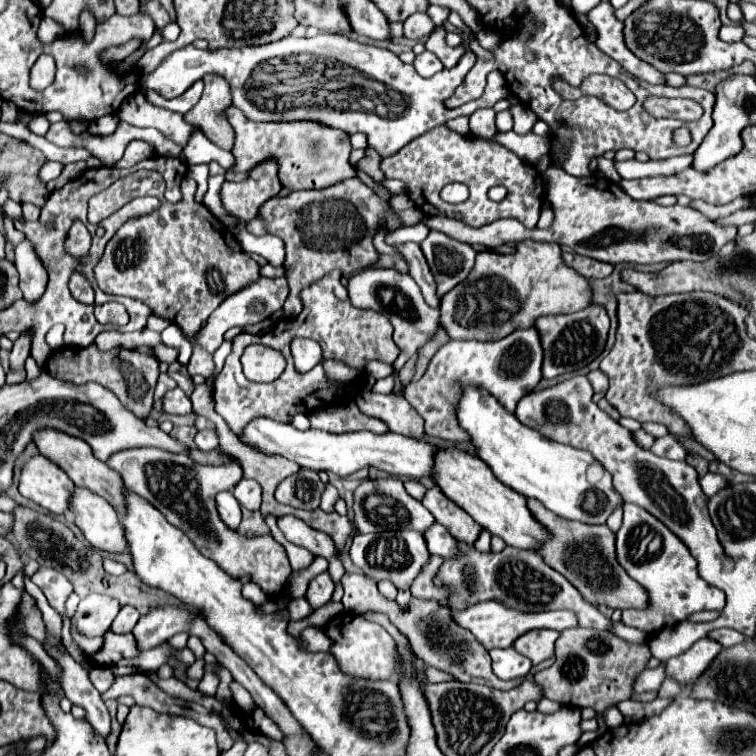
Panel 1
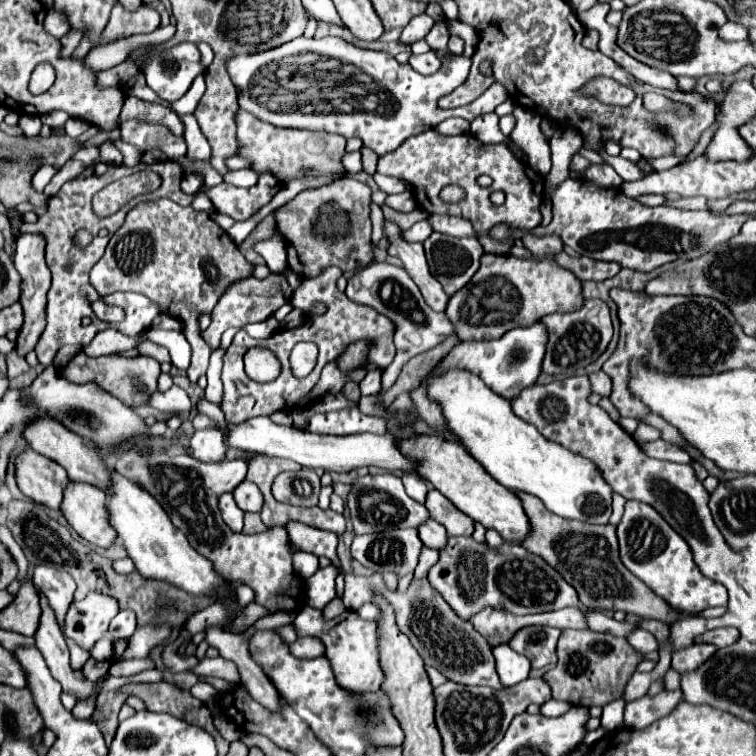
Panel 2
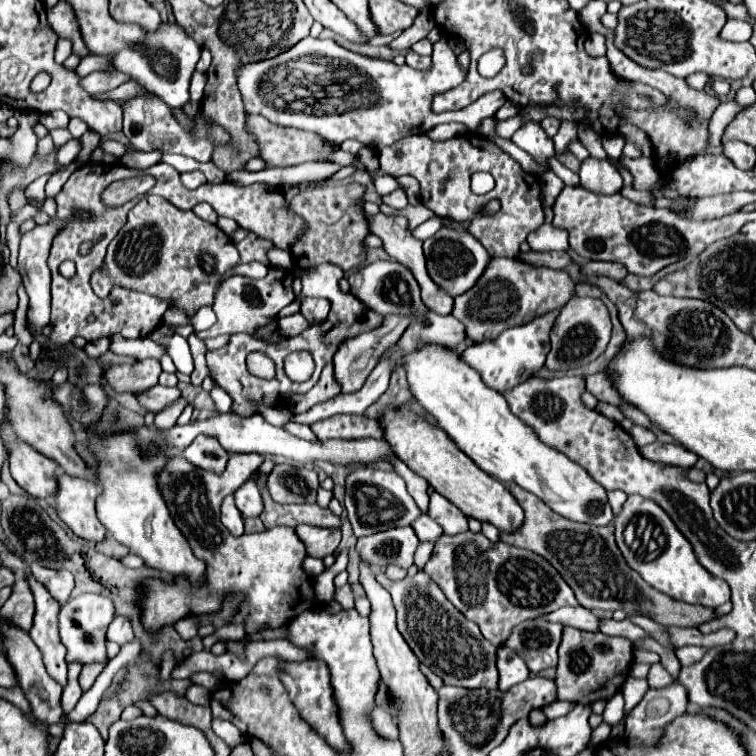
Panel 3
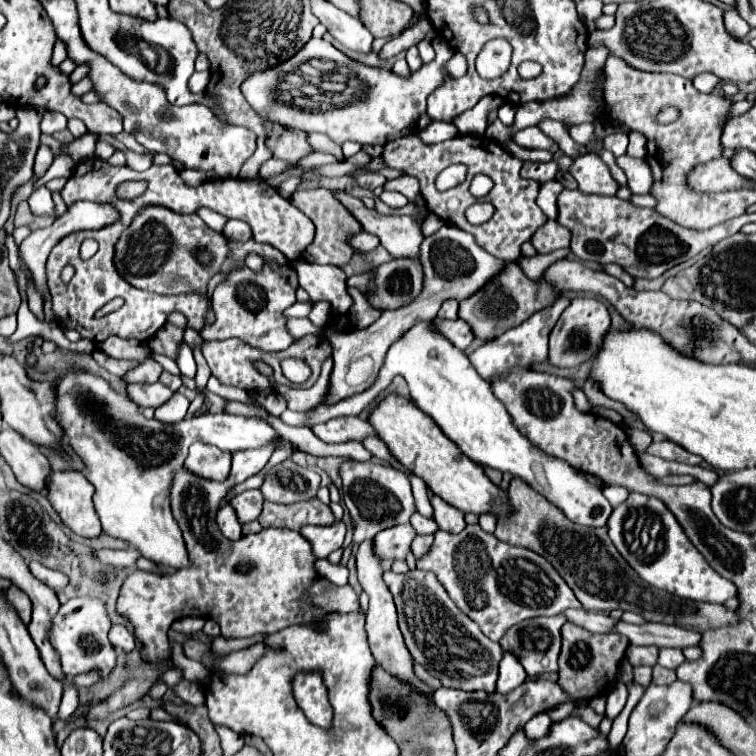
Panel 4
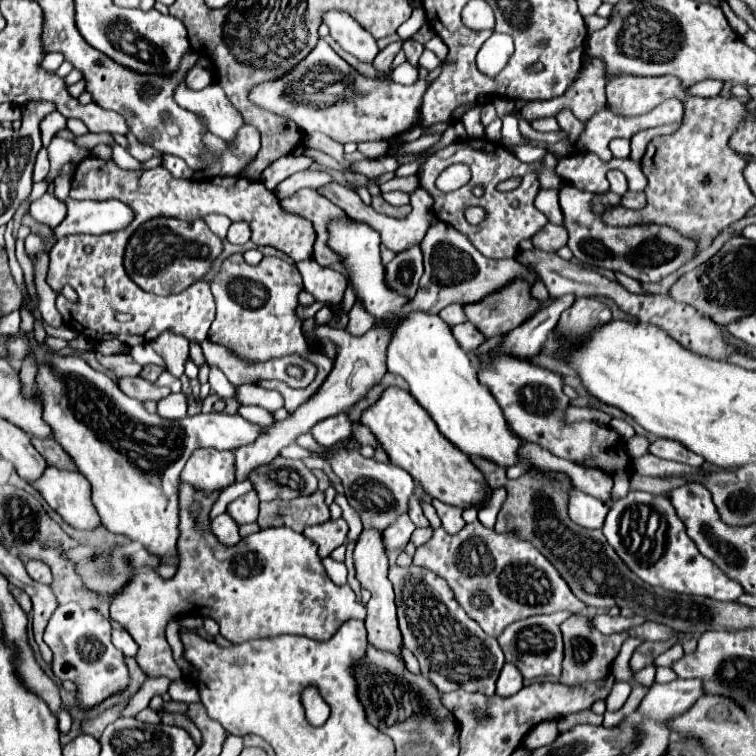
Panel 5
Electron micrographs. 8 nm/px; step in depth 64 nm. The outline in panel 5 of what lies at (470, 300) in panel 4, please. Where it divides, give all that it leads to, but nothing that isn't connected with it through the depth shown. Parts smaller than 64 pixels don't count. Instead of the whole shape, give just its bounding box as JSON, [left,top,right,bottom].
[464,278,542,338]

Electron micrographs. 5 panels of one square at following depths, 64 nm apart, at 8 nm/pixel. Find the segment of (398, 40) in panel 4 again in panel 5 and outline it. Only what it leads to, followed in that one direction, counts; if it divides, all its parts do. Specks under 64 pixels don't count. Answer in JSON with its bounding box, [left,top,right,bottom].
[374,40,406,76]

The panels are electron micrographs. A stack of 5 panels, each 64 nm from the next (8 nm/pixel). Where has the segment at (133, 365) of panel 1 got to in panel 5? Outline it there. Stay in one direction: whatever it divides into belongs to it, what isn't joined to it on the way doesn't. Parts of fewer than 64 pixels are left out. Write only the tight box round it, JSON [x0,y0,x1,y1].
[140,364,162,382]

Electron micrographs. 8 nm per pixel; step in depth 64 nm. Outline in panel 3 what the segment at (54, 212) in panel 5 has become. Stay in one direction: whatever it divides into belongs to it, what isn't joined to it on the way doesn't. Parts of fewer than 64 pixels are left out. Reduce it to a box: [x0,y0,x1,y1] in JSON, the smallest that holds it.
[26,174,50,206]

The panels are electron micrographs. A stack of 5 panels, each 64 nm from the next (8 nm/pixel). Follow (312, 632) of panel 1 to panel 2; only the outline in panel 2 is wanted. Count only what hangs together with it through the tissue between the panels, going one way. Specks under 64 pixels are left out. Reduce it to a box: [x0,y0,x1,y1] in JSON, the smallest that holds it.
[288,636,324,658]

